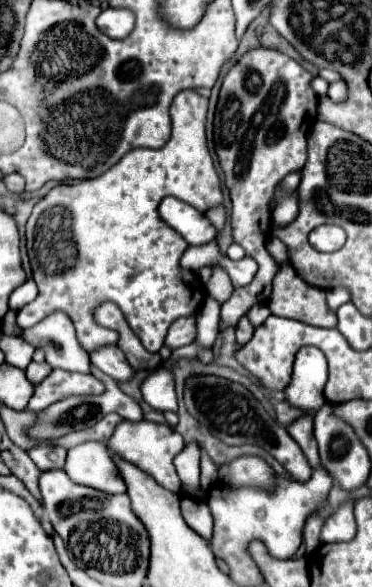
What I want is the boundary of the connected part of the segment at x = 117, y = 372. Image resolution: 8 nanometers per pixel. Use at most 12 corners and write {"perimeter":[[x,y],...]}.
{"perimeter":[[117,346],[93,352],[91,362],[115,382],[127,382],[135,370]]}

